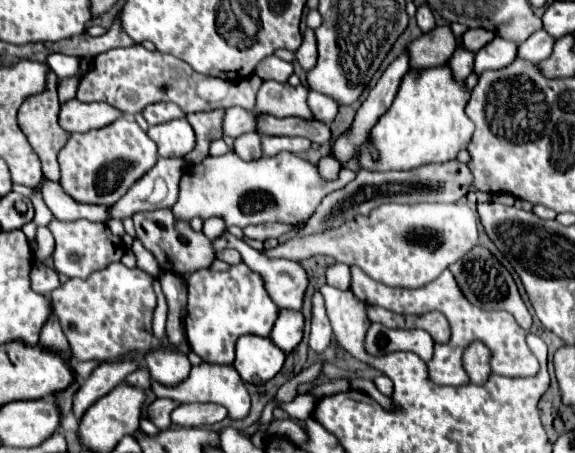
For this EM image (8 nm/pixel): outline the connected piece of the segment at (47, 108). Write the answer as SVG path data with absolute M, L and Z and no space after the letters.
M50 72L48 80L46 80L46 90L42 90L40 94L28 96L18 112L18 126L20 130L26 134L28 142L32 144L32 148L36 150L38 158L42 160L42 172L48 180L58 182L60 178L60 170L58 170L58 152L60 148L66 144L68 140L68 132L64 132L58 124L58 112L60 112L60 104L58 104L58 96L56 96L56 76Z

